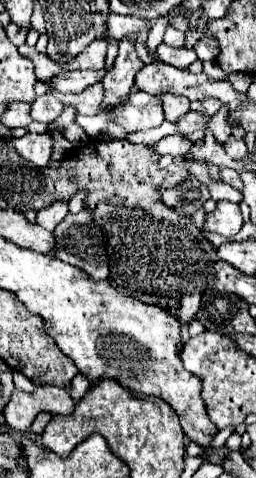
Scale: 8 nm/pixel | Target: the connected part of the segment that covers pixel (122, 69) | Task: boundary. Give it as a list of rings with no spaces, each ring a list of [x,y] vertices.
[[[128,37],[120,39],[118,47],[120,47],[120,53],[116,57],[116,63],[110,69],[110,73],[102,79],[102,85],[104,85],[104,99],[100,105],[102,111],[108,107],[114,107],[118,99],[126,97],[132,91],[136,73],[140,71],[140,65],[144,63],[136,53],[134,41],[130,41]]]

